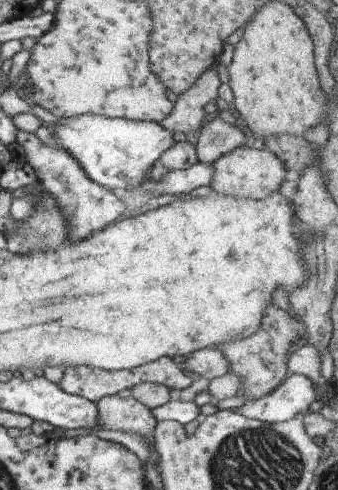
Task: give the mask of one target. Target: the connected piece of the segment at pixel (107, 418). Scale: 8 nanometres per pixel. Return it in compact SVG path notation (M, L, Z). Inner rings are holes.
M127 394L109 395L96 402L97 425L103 430L135 433L147 439L149 455L157 457L154 443L156 420L147 407Z

